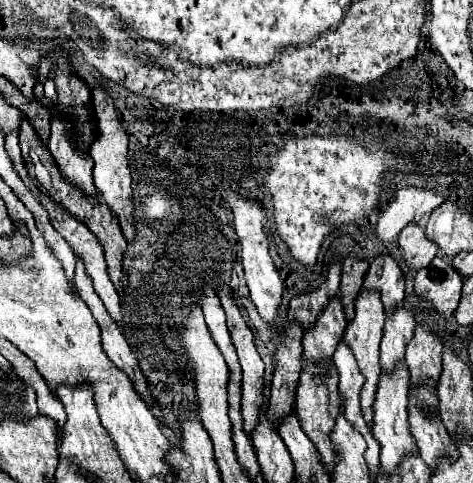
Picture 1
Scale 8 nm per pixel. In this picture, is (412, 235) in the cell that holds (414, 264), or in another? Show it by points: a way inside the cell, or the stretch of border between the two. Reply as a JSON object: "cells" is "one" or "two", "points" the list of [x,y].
{"cells":"one","points":[[410,262]]}

